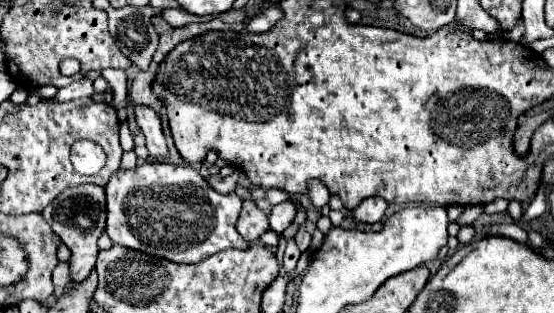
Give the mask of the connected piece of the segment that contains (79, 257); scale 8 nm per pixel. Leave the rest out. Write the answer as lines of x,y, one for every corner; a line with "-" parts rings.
89,183
85,187
71,187
69,191
57,195
57,199
43,211
43,219
71,251
69,269
73,283
87,279
87,275
95,267
95,259
99,253
97,241
105,229
105,189

